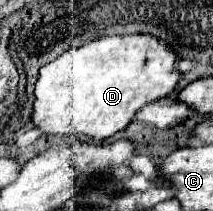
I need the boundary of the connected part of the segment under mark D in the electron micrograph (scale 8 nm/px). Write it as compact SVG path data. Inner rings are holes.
M148 34L98 38L80 48L70 48L40 70L32 124L44 134L106 140L124 130L142 106L174 90L180 80L176 64L176 54Z

